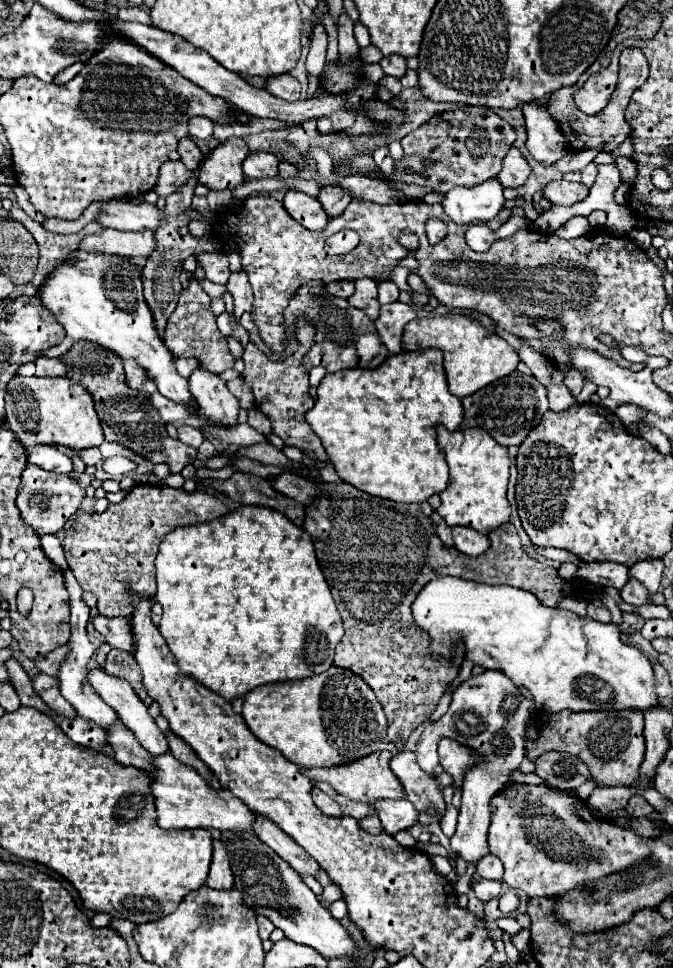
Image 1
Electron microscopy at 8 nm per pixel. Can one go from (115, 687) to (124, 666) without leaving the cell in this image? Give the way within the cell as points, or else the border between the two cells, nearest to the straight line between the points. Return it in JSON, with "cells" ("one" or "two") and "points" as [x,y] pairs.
{"cells":"two","points":[[104,669],[109,674],[120,676],[129,682],[137,696],[141,698],[142,703],[145,703],[148,707]]}

